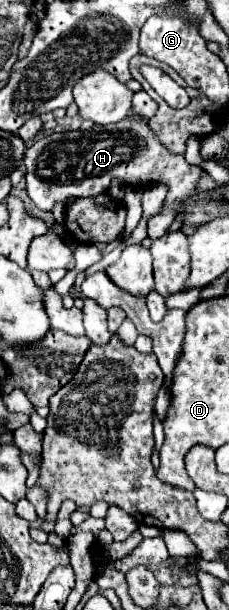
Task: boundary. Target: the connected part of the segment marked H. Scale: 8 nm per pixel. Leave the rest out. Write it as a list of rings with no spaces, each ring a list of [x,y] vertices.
[[[126,117],[120,123],[112,125],[94,125],[88,131],[68,131],[52,133],[30,145],[24,153],[26,165],[26,191],[28,197],[42,211],[52,211],[58,201],[68,197],[96,197],[106,193],[110,181],[118,177],[122,183],[132,187],[148,187],[152,183],[166,183],[168,198],[163,212],[148,221],[148,237],[158,239],[166,233],[174,221],[176,207],[190,195],[196,195],[196,185],[202,175],[202,169],[188,165],[182,155],[172,155],[150,131],[148,121],[140,117]]]

